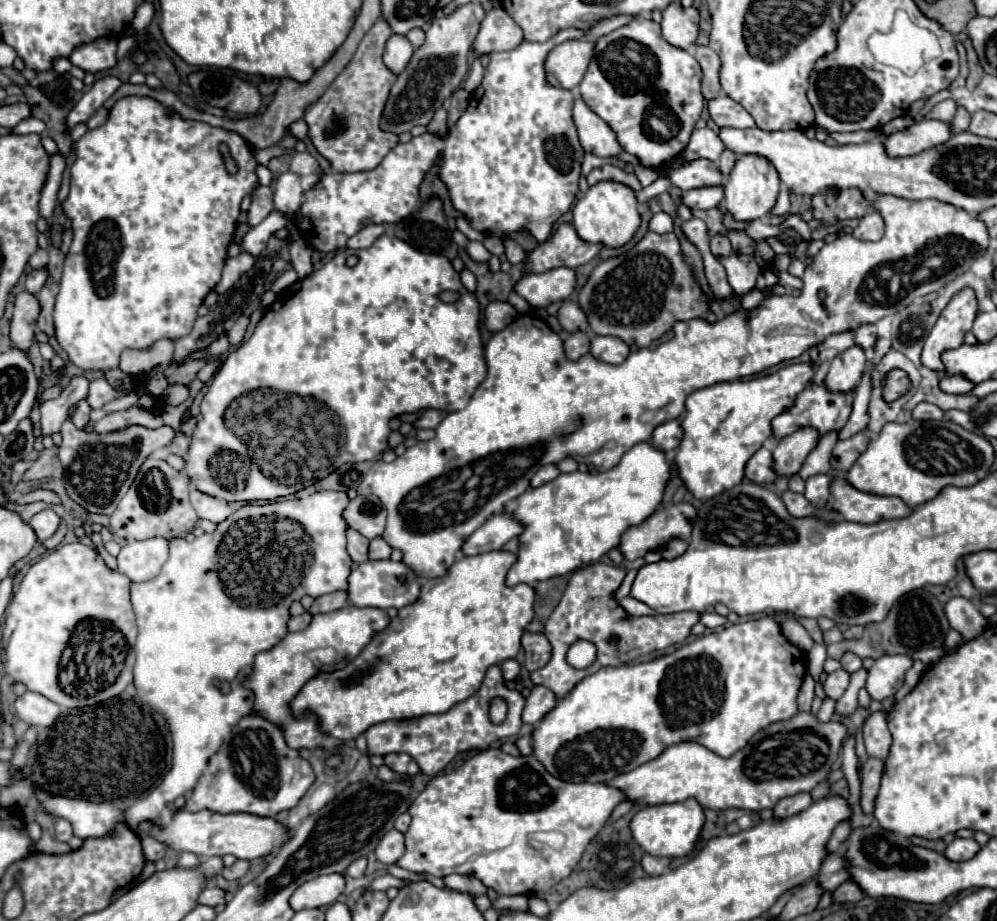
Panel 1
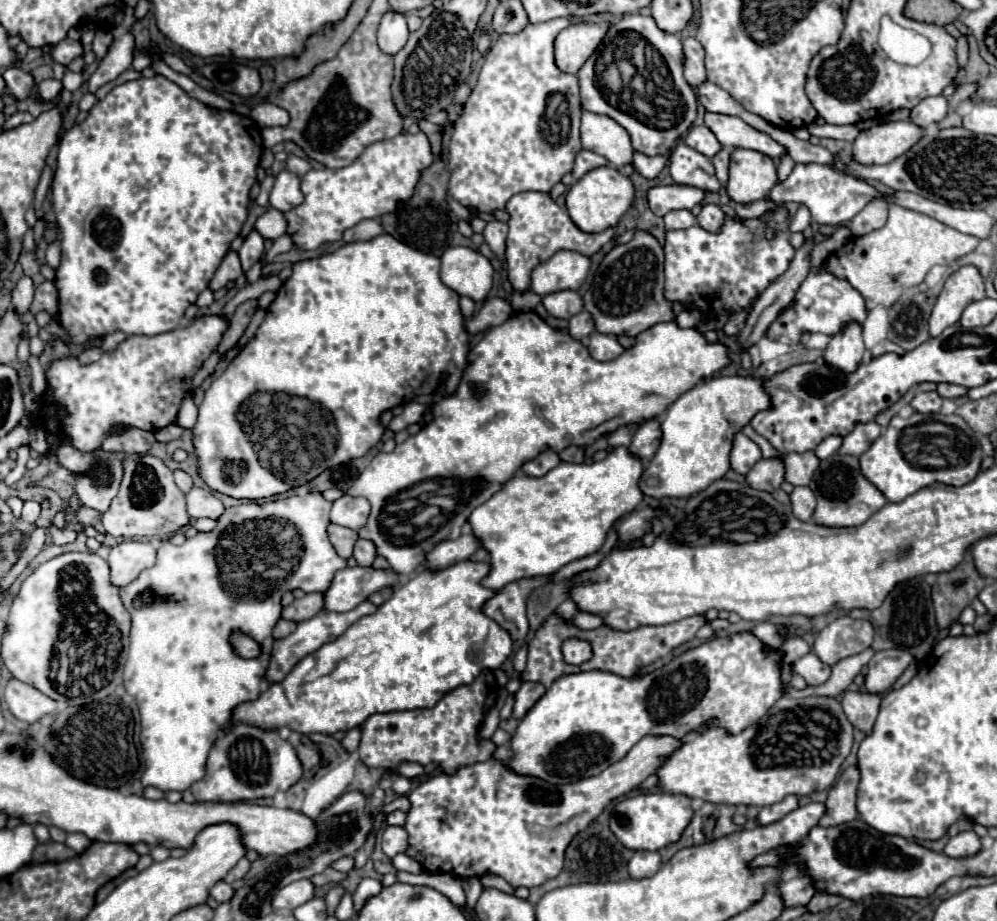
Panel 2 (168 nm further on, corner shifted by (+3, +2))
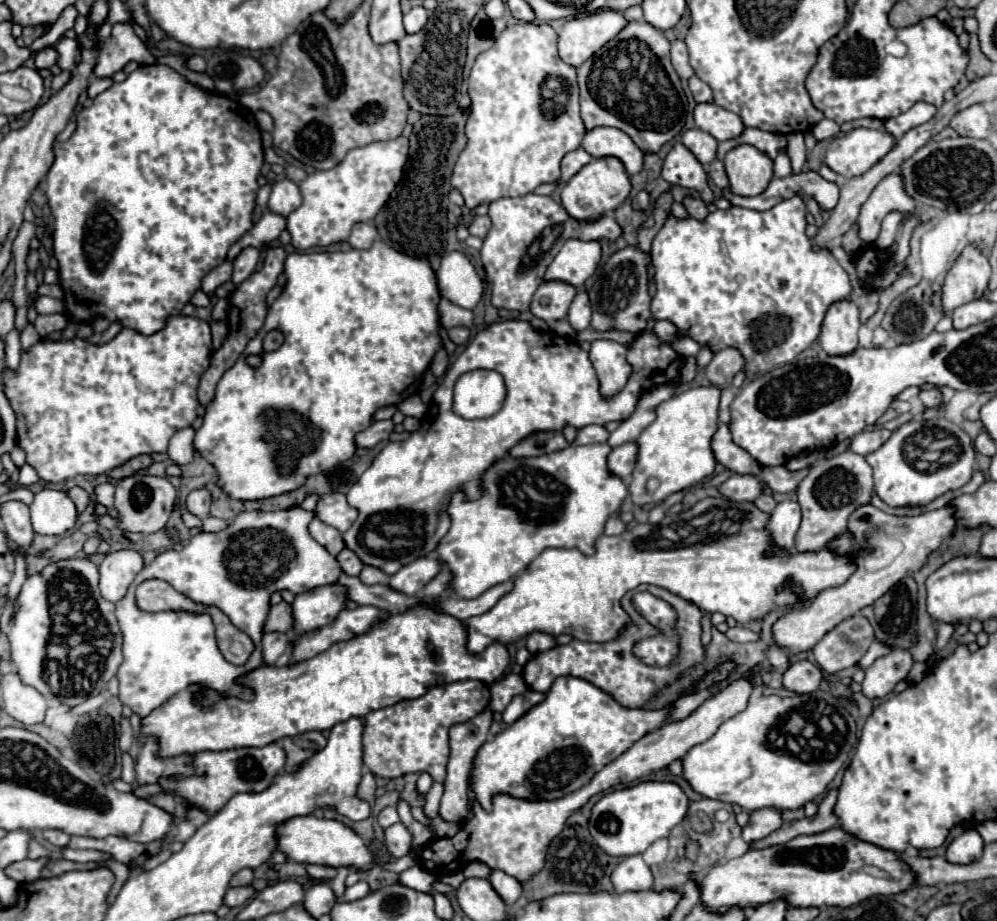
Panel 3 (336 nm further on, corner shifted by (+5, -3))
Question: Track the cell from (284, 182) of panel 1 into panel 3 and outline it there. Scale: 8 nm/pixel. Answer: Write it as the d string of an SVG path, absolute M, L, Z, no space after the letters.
M283 178L283 180L273 184L273 192L269 198L271 212L281 214L281 216L289 216L295 208L299 208L301 202L303 202L303 198L301 198L299 186L293 180Z

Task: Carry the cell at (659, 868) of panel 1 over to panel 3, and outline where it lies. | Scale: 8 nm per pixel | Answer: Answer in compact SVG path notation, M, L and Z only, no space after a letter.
M627 856L611 874L611 882L619 894L629 890L649 890L653 886L653 874L641 856Z

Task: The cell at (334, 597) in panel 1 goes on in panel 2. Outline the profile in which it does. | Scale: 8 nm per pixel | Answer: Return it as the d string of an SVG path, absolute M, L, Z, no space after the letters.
M309 593L309 595L301 597L301 599L295 599L289 607L285 607L283 613L281 613L281 617L299 623L299 621L311 619L311 617L317 615L321 609L323 609L321 593Z

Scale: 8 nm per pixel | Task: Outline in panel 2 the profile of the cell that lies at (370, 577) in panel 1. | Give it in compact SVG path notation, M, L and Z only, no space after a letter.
M345 567L335 573L329 589L323 593L327 611L349 611L383 587L395 587L397 573L391 569L375 571L371 567Z

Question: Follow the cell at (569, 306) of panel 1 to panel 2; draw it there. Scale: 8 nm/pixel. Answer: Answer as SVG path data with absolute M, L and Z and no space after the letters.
M565 289L565 291L555 291L543 297L543 307L547 309L549 315L559 317L559 319L569 319L573 317L577 311L583 309L583 301L579 297L577 291Z

